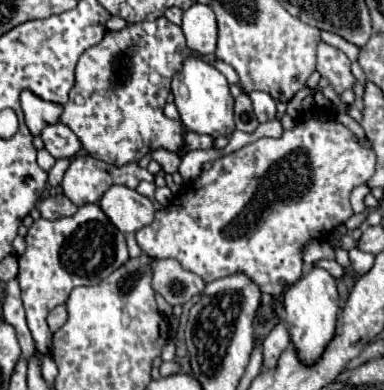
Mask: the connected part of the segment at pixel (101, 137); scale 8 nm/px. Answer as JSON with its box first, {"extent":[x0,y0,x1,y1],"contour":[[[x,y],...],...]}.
{"extent":[60,16,190,166],"contour":[[[164,16],[130,24],[122,30],[106,30],[100,44],[88,48],[76,66],[76,84],[70,90],[70,100],[64,104],[60,122],[66,124],[82,142],[82,148],[108,164],[124,166],[128,162],[138,162],[144,154],[164,148],[174,154],[182,154],[186,146],[186,130],[180,120],[170,120],[164,116],[164,104],[170,92],[170,82],[176,72],[182,70],[184,60],[190,56],[182,28],[168,22]]]}

